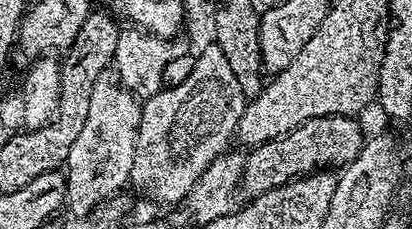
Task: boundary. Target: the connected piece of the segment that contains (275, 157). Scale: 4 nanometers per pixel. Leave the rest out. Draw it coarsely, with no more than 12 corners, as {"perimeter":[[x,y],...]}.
{"perimeter":[[352,115],[317,117],[246,155],[240,197],[349,165]]}

